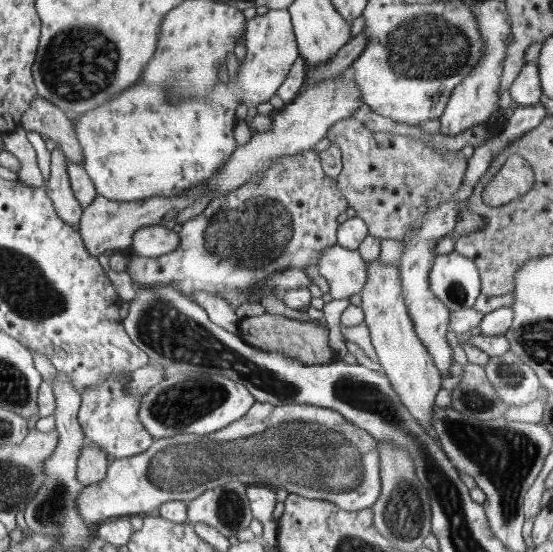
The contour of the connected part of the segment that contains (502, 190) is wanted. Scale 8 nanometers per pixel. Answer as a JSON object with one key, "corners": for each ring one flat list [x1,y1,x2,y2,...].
{"corners":[[511,155,498,174,483,188,482,199,492,207,502,206,507,202,522,198,534,192,535,175,531,165,518,155]]}

